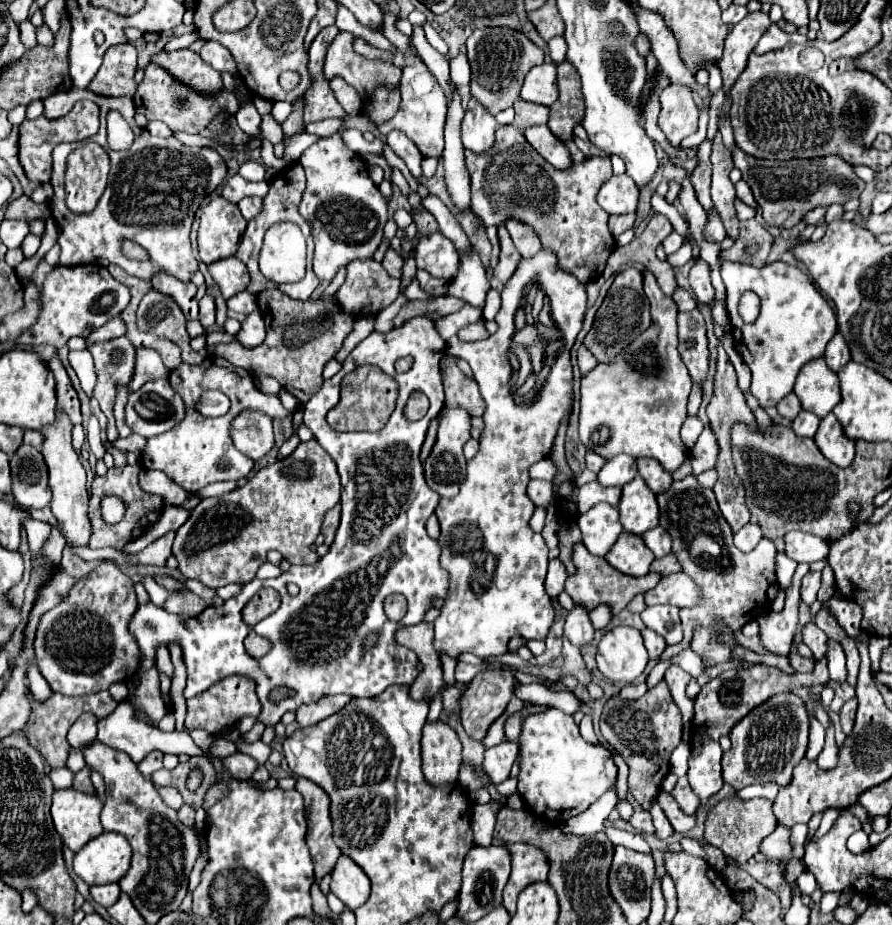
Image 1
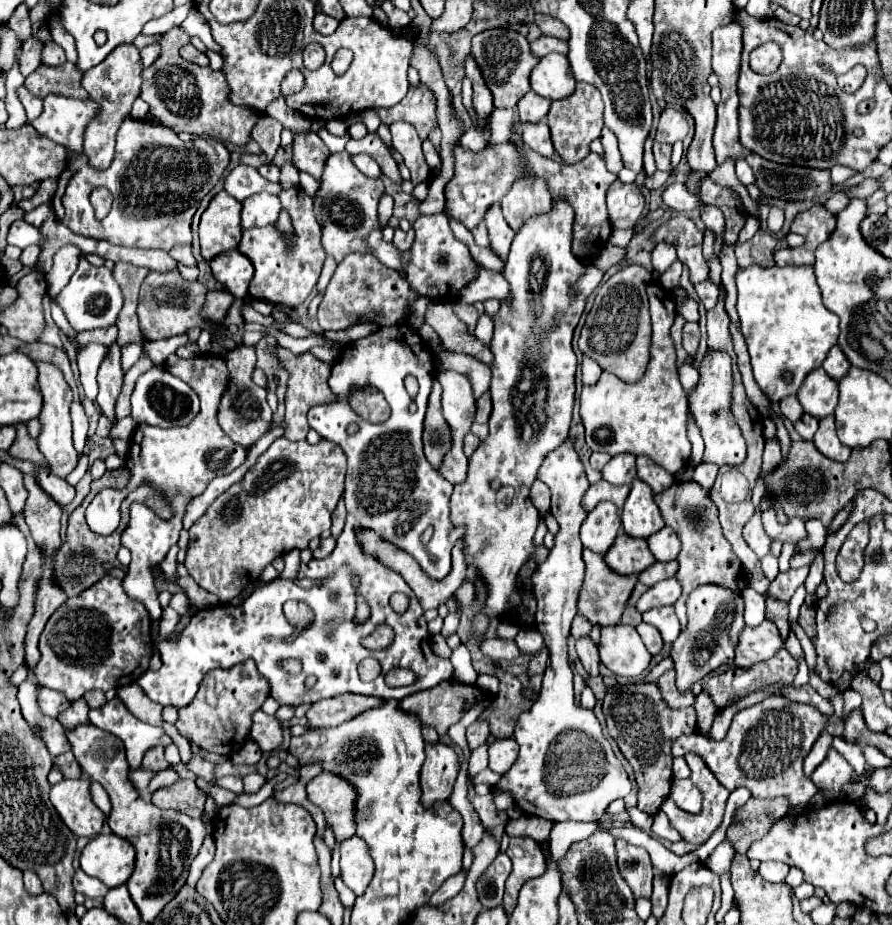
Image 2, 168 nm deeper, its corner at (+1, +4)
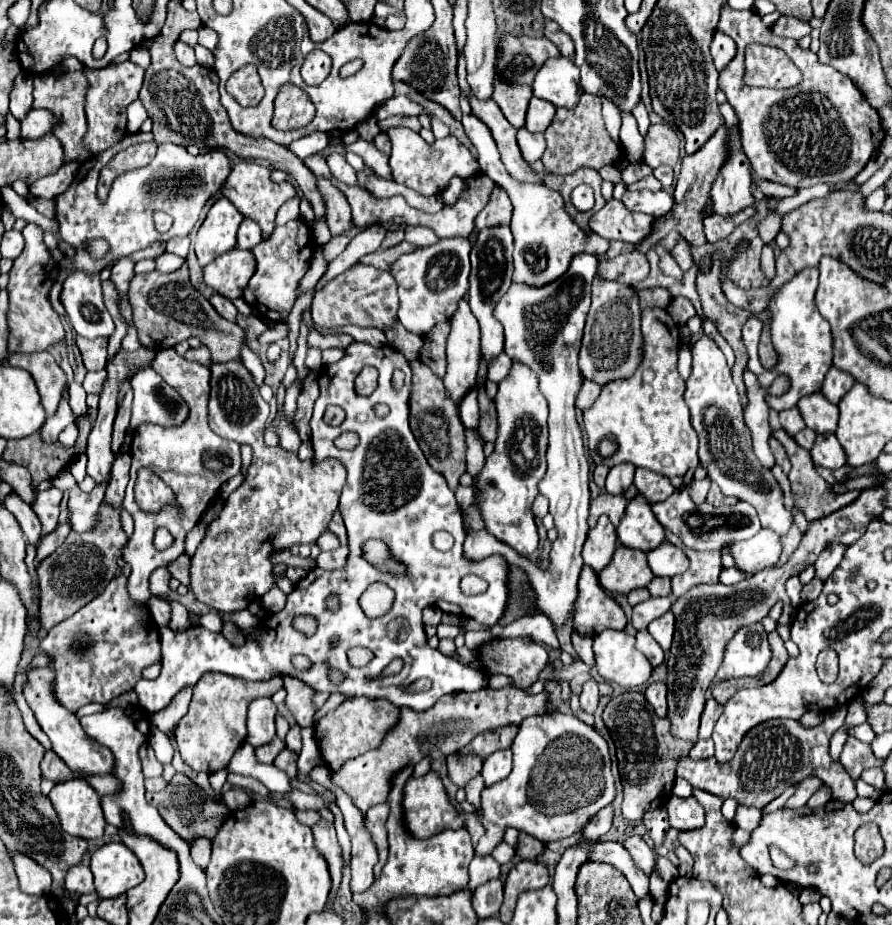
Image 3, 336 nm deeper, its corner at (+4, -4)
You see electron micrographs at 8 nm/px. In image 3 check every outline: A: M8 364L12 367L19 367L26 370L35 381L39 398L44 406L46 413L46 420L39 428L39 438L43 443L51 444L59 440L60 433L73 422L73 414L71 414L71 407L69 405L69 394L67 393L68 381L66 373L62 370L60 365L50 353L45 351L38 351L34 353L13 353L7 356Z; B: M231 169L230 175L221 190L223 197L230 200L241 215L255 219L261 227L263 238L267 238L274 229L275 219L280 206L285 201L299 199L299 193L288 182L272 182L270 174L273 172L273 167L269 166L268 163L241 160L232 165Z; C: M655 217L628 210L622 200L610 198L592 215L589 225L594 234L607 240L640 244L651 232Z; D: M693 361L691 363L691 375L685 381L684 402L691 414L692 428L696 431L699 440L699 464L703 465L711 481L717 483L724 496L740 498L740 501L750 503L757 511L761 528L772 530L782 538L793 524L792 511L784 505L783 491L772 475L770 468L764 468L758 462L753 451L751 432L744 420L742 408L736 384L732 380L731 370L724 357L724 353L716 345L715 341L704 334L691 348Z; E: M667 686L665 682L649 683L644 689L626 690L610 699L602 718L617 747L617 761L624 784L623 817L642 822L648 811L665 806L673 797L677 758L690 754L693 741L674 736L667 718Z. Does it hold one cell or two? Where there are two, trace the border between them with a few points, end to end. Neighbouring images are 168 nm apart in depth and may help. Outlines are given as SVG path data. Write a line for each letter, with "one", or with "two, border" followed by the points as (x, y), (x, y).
A: two, border (66, 392), (55, 411), (47, 416)
B: one
C: one
D: one
E: two, border (642, 690), (645, 699), (653, 710), (659, 716), (666, 718)

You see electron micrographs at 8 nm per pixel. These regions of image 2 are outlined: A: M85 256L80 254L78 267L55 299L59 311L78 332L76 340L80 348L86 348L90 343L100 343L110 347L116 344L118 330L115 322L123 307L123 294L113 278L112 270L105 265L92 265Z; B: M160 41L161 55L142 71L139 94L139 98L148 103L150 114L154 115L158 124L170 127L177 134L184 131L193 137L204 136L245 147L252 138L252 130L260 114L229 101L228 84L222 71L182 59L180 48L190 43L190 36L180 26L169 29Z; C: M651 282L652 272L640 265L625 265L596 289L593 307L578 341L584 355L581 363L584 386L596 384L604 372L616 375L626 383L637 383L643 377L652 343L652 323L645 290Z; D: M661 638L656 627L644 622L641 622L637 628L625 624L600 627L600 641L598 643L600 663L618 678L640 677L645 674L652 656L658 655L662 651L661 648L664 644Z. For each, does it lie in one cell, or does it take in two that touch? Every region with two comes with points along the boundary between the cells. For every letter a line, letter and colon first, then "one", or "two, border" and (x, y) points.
A: two, border (114, 325), (96, 328), (78, 332)
B: one
C: two, border (584, 356), (589, 356), (604, 371)
D: two, border (636, 628), (645, 648), (652, 655)

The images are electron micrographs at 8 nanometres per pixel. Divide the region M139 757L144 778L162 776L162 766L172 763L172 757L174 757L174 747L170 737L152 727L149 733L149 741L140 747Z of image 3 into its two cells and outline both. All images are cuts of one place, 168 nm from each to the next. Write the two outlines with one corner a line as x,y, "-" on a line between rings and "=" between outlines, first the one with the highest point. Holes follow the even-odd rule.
152,727
149,733
149,741
147,742
151,745
156,758
162,766
167,763
172,763
172,757
174,757
174,747
172,746
169,736
162,733
162,731
157,728
=
148,742
141,745
139,757
141,759
141,768
144,778
155,778
162,776
162,764
159,763
159,760
155,756
154,750
152,750
152,747

